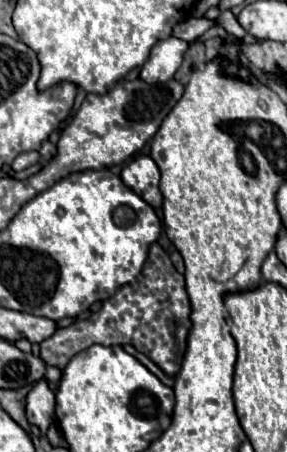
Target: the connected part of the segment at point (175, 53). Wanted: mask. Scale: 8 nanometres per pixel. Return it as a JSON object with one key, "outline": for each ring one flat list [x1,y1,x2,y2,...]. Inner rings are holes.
{"outline":[[169,37,165,41,159,41,147,59,147,63,141,67,141,79,147,81,149,85,153,83,165,83,173,79,175,71,183,63,183,55,189,49,189,41]]}

